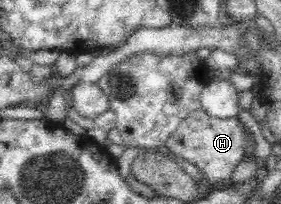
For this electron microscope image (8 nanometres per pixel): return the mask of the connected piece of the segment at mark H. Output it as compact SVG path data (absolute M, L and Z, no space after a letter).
M201 107L195 112L190 112L189 116L179 123L177 130L165 142L163 151L171 153L172 157L179 156L196 165L200 169L201 175L209 183L214 183L214 181L222 181L222 179L230 180L230 173L234 171L234 167L240 161L247 159L245 152L251 142L245 143L244 137L245 133L242 132L238 118L210 117L208 112Z

